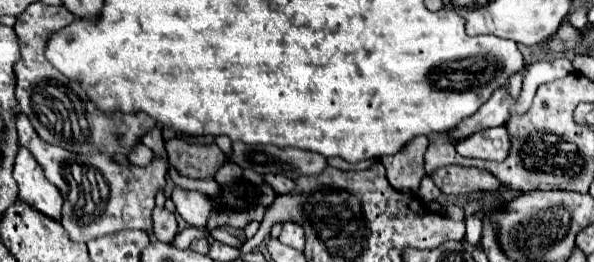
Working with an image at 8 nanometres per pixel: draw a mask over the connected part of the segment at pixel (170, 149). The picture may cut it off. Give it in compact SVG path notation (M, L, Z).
M184 139L166 141L166 153L170 165L178 169L180 175L194 179L214 179L216 171L224 165L224 153L218 145L196 145Z

